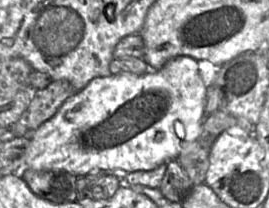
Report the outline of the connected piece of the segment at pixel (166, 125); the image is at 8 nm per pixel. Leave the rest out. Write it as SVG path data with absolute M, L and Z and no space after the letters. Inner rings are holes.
M181 56L170 59L152 73L116 74L91 80L82 90L67 99L56 114L44 122L30 139L21 158L21 169L62 171L76 177L90 172L150 171L177 159L199 137L205 119L206 89L196 60Z

